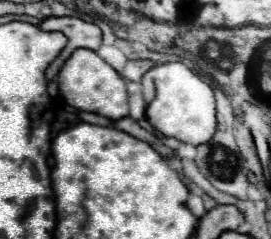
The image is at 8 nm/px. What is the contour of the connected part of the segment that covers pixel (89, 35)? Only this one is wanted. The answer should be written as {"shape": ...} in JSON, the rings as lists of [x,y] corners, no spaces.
{"shape":[[[48,17],[40,23],[42,31],[60,31],[68,37],[66,47],[62,49],[62,53],[50,63],[50,67],[46,69],[46,79],[52,81],[56,77],[56,73],[60,71],[62,63],[72,55],[74,49],[78,47],[86,47],[96,51],[102,43],[102,31],[98,25],[94,23],[86,23],[78,17]]]}

